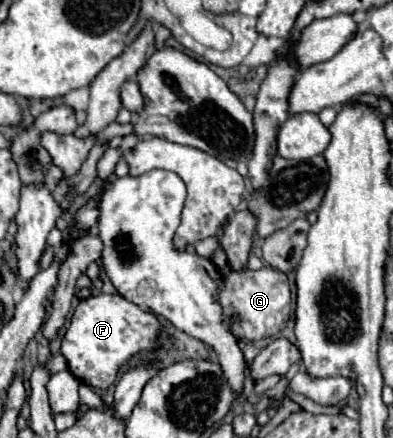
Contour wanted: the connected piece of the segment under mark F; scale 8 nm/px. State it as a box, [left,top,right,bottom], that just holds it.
[60,294,160,390]

